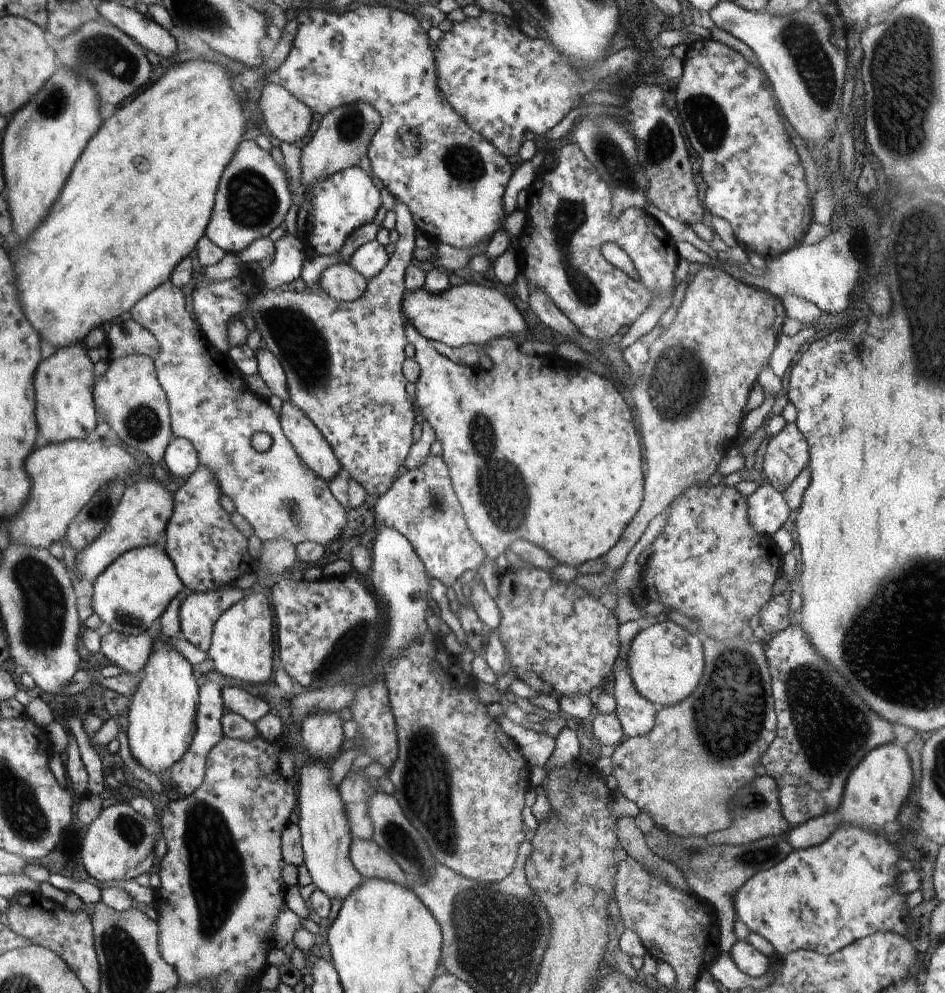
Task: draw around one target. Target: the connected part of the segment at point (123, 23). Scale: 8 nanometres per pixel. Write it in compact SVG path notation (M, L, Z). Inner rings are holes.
M111 1L96 2L102 20L106 20L122 32L128 33L144 48L158 58L170 58L176 54L178 44L175 38L151 18L145 17L138 9L121 6Z

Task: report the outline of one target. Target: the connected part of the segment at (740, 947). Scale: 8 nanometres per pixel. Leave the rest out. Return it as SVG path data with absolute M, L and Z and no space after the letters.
M736 941L730 950L730 956L738 970L741 970L743 976L751 977L764 976L770 968L770 959L762 952L754 948L747 941Z

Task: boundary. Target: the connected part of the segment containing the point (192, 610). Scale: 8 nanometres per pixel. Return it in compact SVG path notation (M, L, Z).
M224 588L205 593L191 592L184 602L181 602L181 635L192 646L207 652L217 618L243 596L238 588Z

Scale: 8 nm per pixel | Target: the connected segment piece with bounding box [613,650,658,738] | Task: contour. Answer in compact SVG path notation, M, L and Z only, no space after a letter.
M622 650L613 668L614 698L616 708L613 712L620 721L622 732L627 738L646 736L656 724L658 707L644 698L634 686L627 660Z

